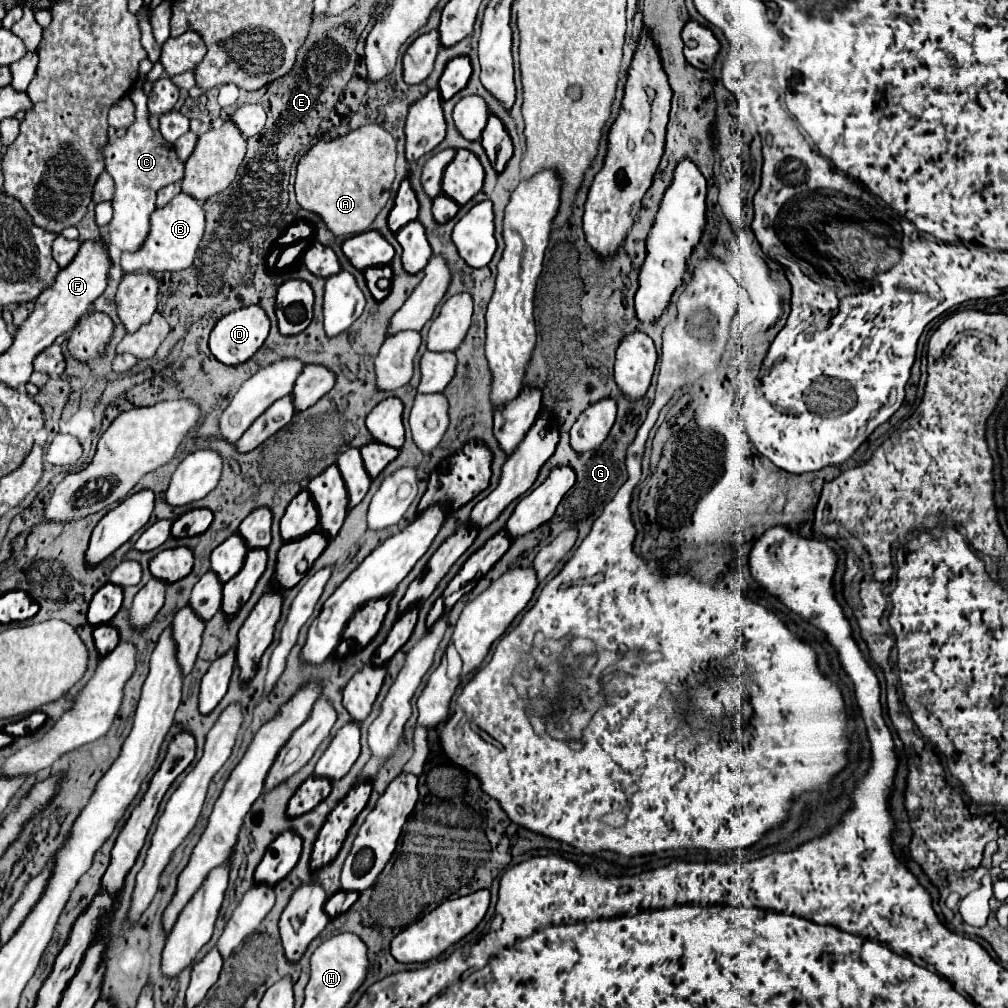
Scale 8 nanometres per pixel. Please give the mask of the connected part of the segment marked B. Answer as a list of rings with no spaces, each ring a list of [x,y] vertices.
[[[180,192],[168,206],[156,208],[156,212],[150,218],[150,234],[144,242],[144,246],[134,254],[122,254],[120,268],[122,274],[130,274],[134,270],[152,270],[152,272],[166,272],[166,270],[184,270],[192,266],[196,248],[204,236],[206,228],[206,212],[204,204],[196,200],[194,196],[188,196]]]

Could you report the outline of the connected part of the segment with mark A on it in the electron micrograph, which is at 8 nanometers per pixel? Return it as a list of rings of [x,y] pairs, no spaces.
[[[378,124],[362,126],[330,142],[318,142],[298,162],[296,200],[304,210],[320,214],[336,236],[366,232],[388,202],[394,162],[396,140]]]

